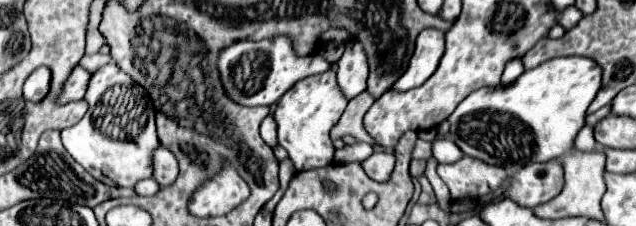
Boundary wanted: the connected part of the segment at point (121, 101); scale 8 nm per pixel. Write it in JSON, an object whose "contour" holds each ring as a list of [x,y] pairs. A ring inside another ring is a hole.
{"contour":[[[107,64],[91,74],[85,100],[89,102],[87,114],[75,126],[61,130],[65,150],[91,176],[109,186],[135,188],[139,180],[151,178],[151,156],[161,144],[155,128],[155,106],[147,90],[123,74],[117,64]]]}

